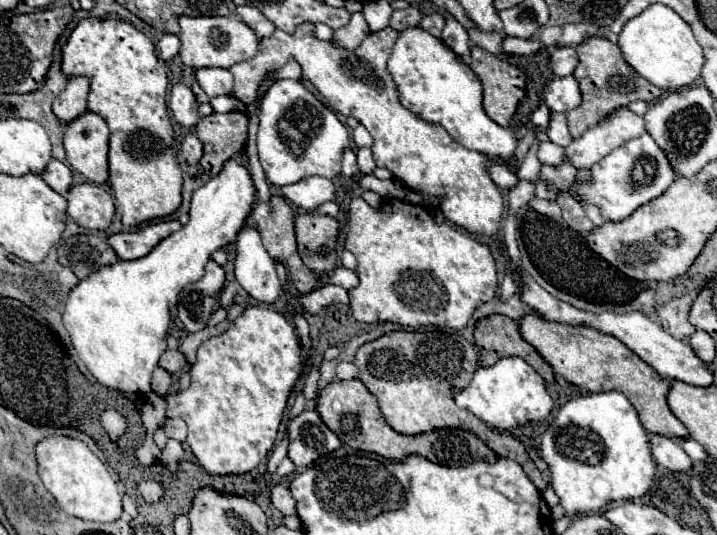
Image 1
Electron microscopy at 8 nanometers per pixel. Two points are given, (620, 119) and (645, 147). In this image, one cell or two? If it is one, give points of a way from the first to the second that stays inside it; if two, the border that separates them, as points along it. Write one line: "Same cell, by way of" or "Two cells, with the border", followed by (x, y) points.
Two cells, with the border (590, 170), (598, 161), (602, 160), (602, 157), (608, 155), (610, 151), (617, 149), (630, 139), (641, 137), (647, 132)

